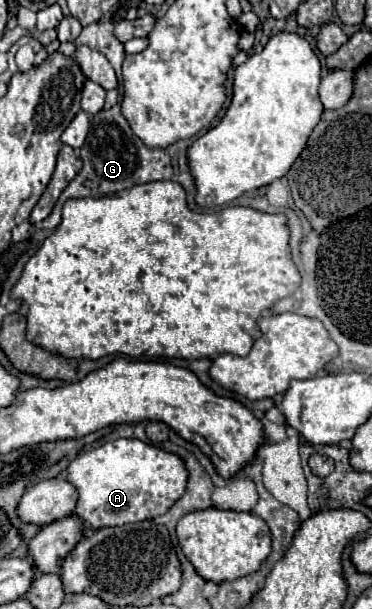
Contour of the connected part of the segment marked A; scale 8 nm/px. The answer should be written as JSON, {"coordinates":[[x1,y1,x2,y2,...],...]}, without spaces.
{"coordinates":[[119,438,103,446,97,446,89,452,83,452,75,460,71,460,67,466,67,482,73,484,79,494,73,514,83,522,83,532,91,532,91,530,101,530,109,526,123,526,127,522,153,520,165,514,183,496,187,470,181,458,175,454,163,452,137,438]]}

